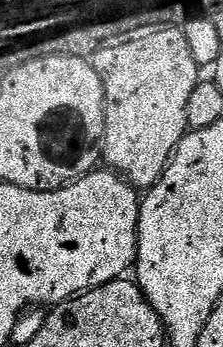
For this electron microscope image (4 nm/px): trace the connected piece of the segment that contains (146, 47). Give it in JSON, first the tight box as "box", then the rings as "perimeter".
{"box":[92,26,200,189],"perimeter":[[[177,26],[167,27],[150,27],[140,29],[138,32],[128,33],[125,38],[111,39],[105,43],[102,48],[92,57],[92,62],[96,73],[100,77],[100,81],[104,85],[104,93],[106,94],[106,132],[102,138],[102,159],[105,166],[111,171],[117,171],[122,178],[126,179],[136,189],[149,189],[157,183],[158,179],[164,173],[164,169],[170,163],[170,159],[174,156],[175,149],[180,145],[180,141],[186,136],[186,114],[188,113],[188,97],[192,97],[192,89],[196,89],[196,85],[200,81],[200,66],[192,57],[192,51],[188,47],[188,41],[185,40],[185,33]]]}

